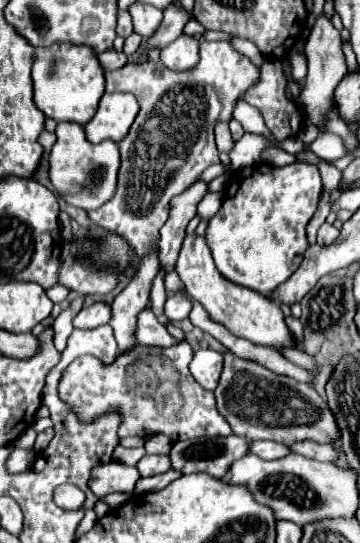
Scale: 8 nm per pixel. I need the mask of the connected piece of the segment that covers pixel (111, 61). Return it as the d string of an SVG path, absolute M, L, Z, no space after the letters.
M115 48L105 50L105 54L99 54L99 60L105 70L117 70L117 62L127 62L127 56L123 52L117 52Z

